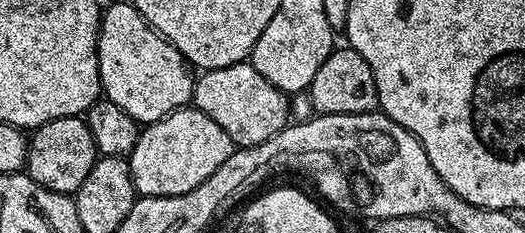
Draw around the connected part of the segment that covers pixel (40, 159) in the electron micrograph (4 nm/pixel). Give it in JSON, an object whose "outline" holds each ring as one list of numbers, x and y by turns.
{"outline":[[85,117,57,118,37,127,29,135,24,170,36,184,57,194,73,196,88,180,88,174,92,172,99,157,98,145,94,142,89,121]]}

